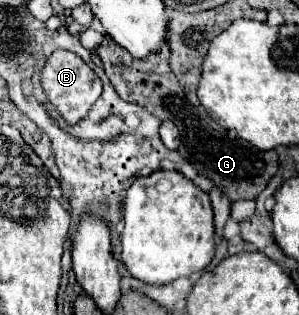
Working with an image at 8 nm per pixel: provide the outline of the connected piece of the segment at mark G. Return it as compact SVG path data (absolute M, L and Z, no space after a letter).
M104 36L102 44L92 52L102 58L106 76L110 78L114 90L122 100L142 106L160 120L172 120L180 128L182 132L182 142L178 148L180 156L188 160L198 170L198 174L210 178L216 188L222 188L222 192L226 192L230 202L256 200L264 192L270 178L280 168L278 154L274 150L260 152L240 138L222 134L222 128L212 126L210 118L200 118L198 114L194 114L192 106L188 106L186 102L184 90L180 88L174 72L168 66L168 56L152 52L150 58L138 60L130 56L130 52L126 52L122 46L118 46L110 36Z

